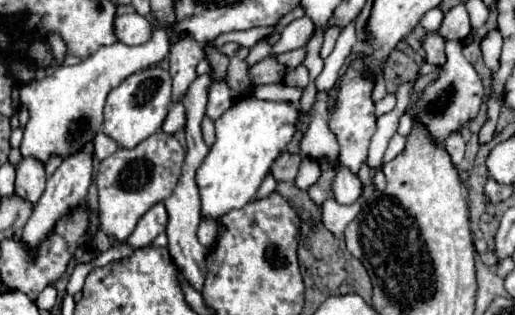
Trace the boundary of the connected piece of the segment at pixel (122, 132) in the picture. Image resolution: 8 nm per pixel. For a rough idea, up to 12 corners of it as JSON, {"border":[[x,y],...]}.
{"border":[[142,69],[110,91],[102,131],[134,147],[160,131],[170,73]]}

